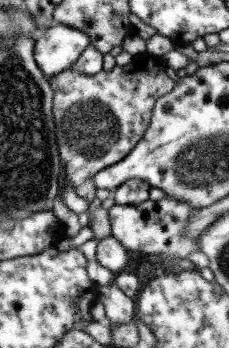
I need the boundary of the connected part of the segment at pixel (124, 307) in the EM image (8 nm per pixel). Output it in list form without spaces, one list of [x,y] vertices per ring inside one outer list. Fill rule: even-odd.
[[[115,283],[99,286],[98,302],[104,304],[106,319],[110,324],[125,324],[133,321],[135,302],[126,296]]]

